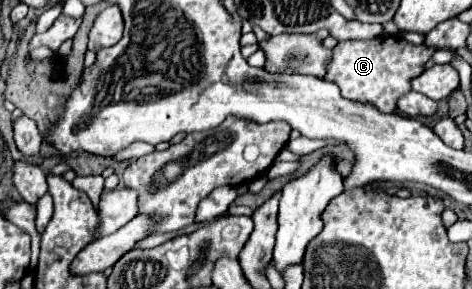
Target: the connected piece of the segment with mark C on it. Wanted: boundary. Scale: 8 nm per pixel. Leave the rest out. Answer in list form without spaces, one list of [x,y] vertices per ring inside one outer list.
[[[383,36],[383,38],[373,38],[373,40],[343,40],[333,48],[333,60],[329,64],[325,80],[337,84],[343,98],[347,100],[373,104],[381,112],[395,112],[395,102],[411,90],[411,80],[417,78],[425,70],[425,64],[433,56],[433,52],[435,50],[427,46],[409,44],[399,36]]]

